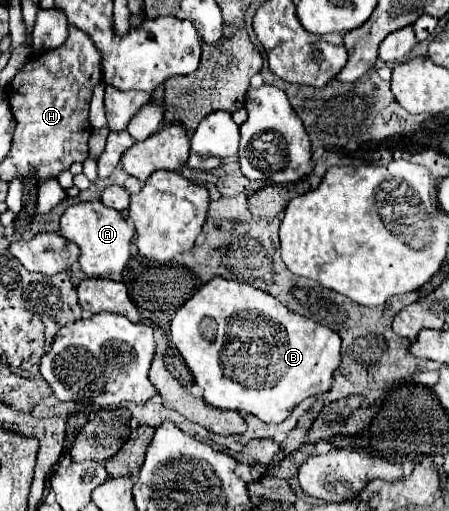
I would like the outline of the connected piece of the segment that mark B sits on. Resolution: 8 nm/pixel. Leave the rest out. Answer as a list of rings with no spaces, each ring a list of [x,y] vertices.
[[[222,276],[204,284],[180,310],[176,310],[170,324],[170,338],[192,370],[194,382],[204,388],[204,400],[210,406],[244,410],[272,424],[286,420],[308,396],[328,392],[334,370],[340,366],[340,338],[334,330],[290,312],[274,296],[250,284],[224,280]]]

